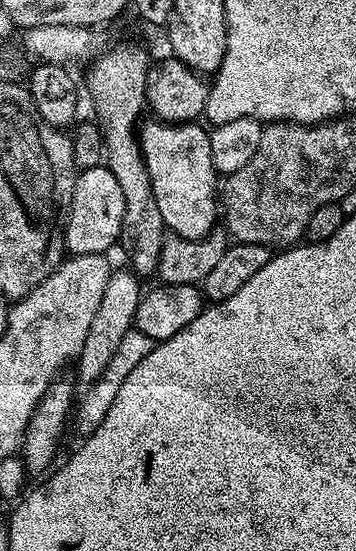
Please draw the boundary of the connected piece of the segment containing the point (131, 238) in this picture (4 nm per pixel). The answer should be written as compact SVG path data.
M136 42L130 43L129 46L116 46L113 50L106 50L91 59L87 67L88 94L96 105L95 121L104 132L106 165L114 172L118 188L122 188L124 211L118 246L128 253L127 265L137 275L152 276L158 268L166 227L162 220L162 212L158 212L158 200L154 200L150 172L144 163L144 153L140 151L140 140L136 135L138 123L141 121L140 113L145 113L146 110L144 93L150 57L148 58L147 52Z

